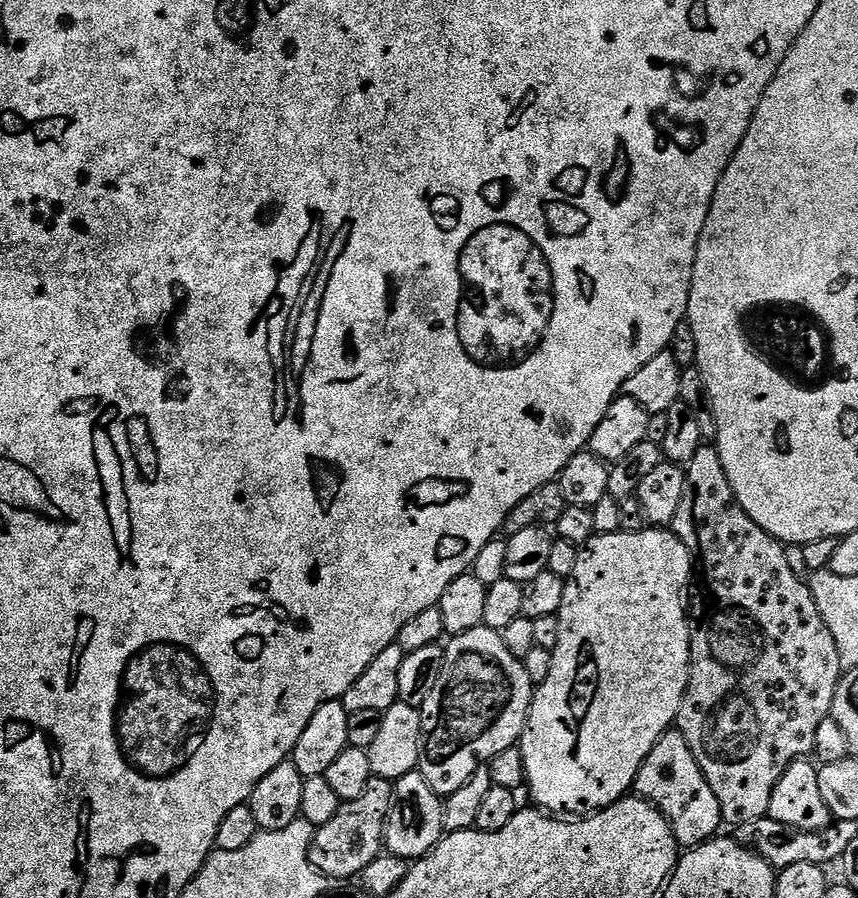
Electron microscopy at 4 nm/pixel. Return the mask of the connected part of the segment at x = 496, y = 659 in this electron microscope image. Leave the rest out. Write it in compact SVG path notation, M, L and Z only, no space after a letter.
M481 626L447 641L438 686L434 686L430 698L426 698L424 707L420 709L424 746L418 770L441 798L454 794L454 790L467 782L474 770L485 767L494 754L502 754L502 750L519 745L524 727L528 724L533 695L534 685L530 674L526 674L524 661L514 658L514 654L506 650L501 633Z

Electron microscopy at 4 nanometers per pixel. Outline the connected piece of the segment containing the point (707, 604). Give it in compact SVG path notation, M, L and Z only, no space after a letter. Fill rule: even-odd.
M702 446L698 450L698 454L694 454L694 458L690 458L690 462L684 468L686 474L686 494L682 494L682 506L678 506L678 514L672 519L670 528L675 532L676 537L684 545L688 547L688 551L698 561L698 583L694 588L694 600L696 596L696 605L693 603L690 608L690 627L692 629L692 670L688 674L688 689L684 695L684 701L680 707L679 714L676 715L675 727L686 738L686 742L690 746L690 750L694 754L694 758L698 758L698 766L702 766L702 774L706 774L706 782L710 782L710 790L714 790L715 796L718 798L718 806L722 806L722 814L724 815L724 824L730 826L739 826L746 822L758 822L768 816L770 810L770 798L774 798L774 786L778 786L778 782L782 778L782 774L786 774L786 770L795 760L803 760L811 757L814 753L814 742L817 741L818 726L822 726L822 722L826 722L826 718L832 715L832 707L834 706L834 694L838 690L838 682L842 675L840 667L840 659L838 658L838 646L834 646L834 634L830 634L830 626L826 626L826 622L822 622L822 614L818 610L818 602L814 602L814 594L812 593L811 583L805 578L794 574L793 567L790 566L786 558L786 547L780 541L773 538L766 530L762 530L762 526L758 526L758 522L754 522L754 518L750 518L750 514L746 514L746 510L742 510L742 506L738 502L738 498L734 494L734 490L730 486L730 478L726 474L726 466L722 466L722 458L718 454L718 450L714 446Z

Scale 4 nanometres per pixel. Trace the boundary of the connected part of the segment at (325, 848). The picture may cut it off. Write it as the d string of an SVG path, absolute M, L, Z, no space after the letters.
M373 779L366 786L366 790L362 794L362 798L354 798L353 800L345 800L340 805L338 814L334 814L334 818L330 818L330 822L326 822L321 828L315 829L312 837L312 845L310 846L310 862L323 876L331 878L333 881L344 880L340 882L348 882L351 878L359 877L361 872L366 870L366 866L370 866L370 862L374 862L374 858L378 858L385 851L384 846L384 827L388 821L388 815L392 809L394 799L394 784L390 780Z

